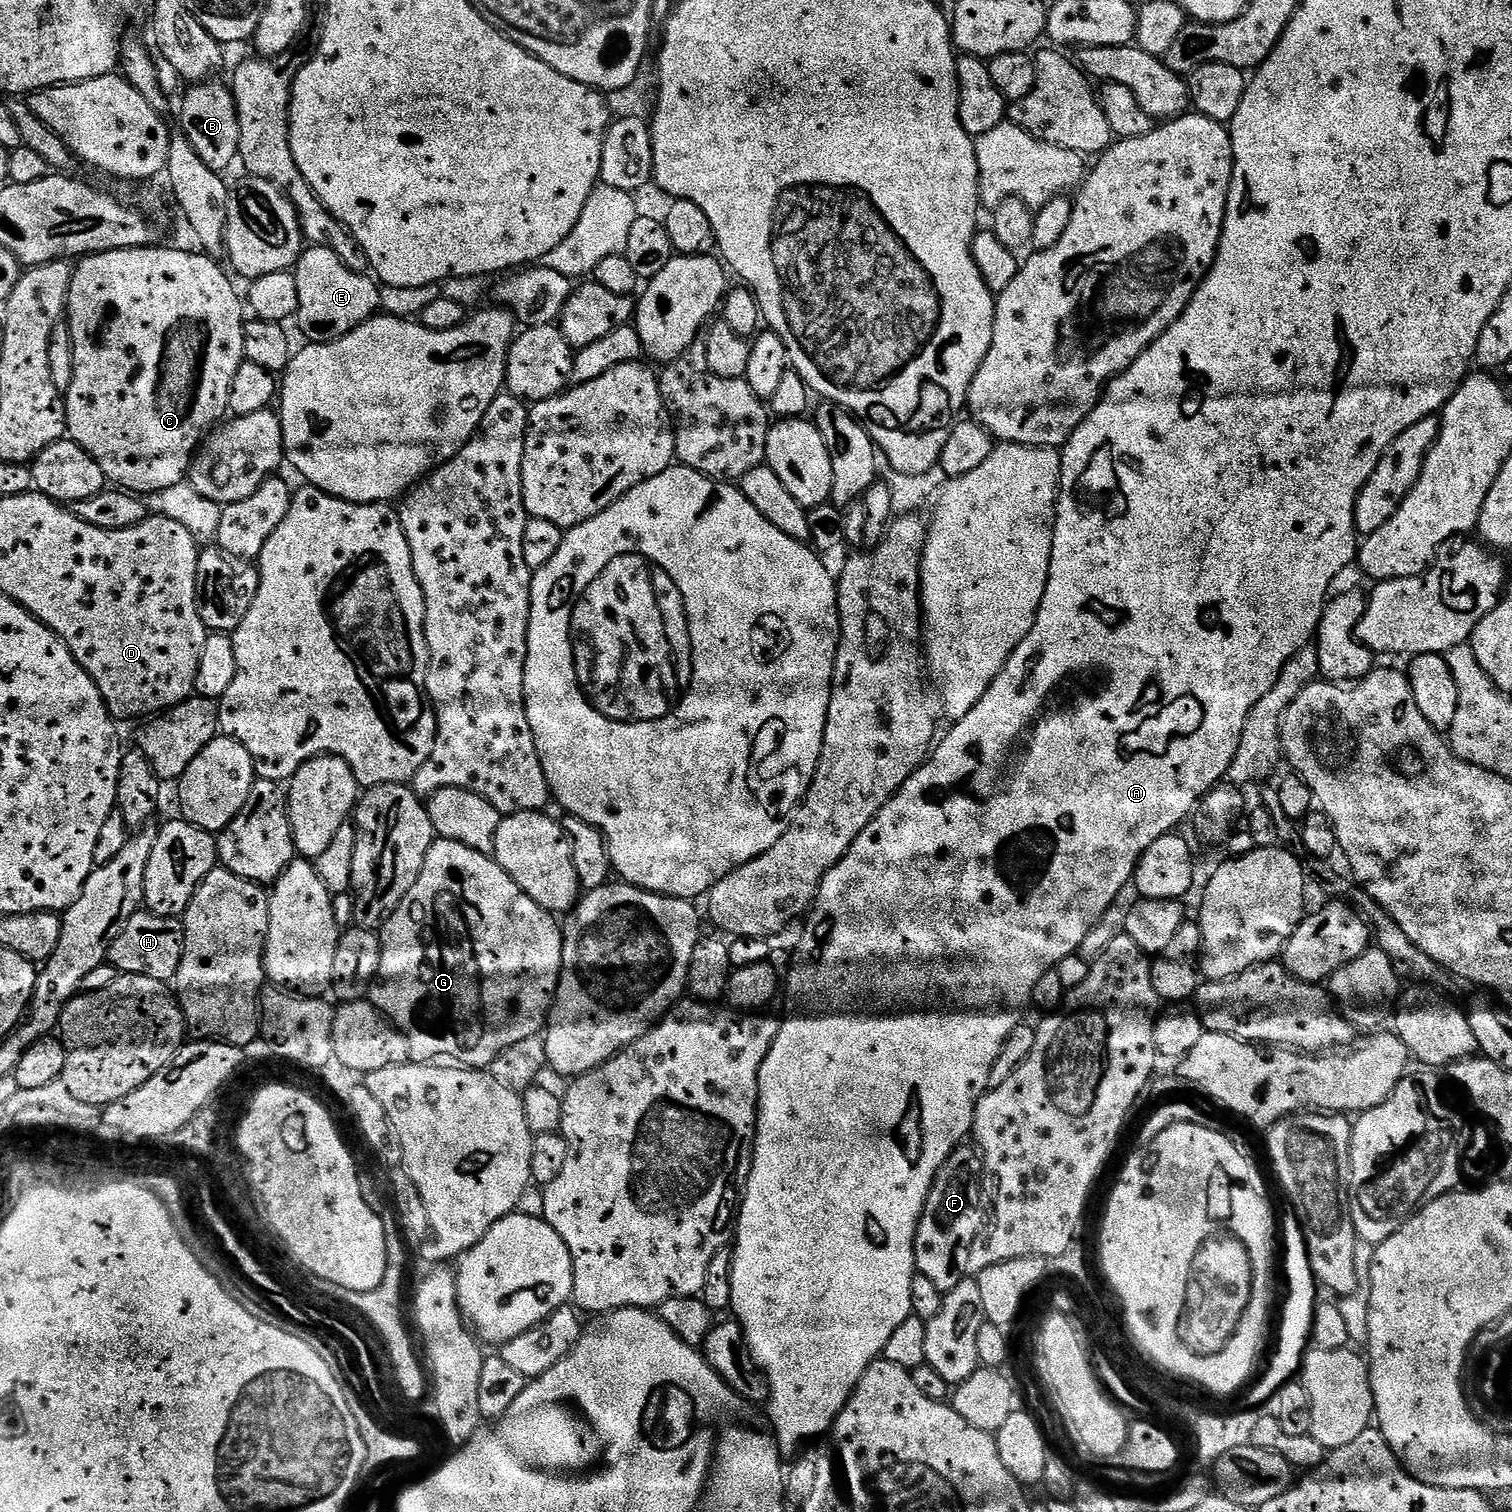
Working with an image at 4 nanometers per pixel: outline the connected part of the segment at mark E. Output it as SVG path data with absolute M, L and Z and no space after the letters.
M305 247L296 261L294 275L298 282L298 310L294 320L300 323L305 341L329 344L332 340L341 340L377 315L381 285L371 275L350 270L334 250Z

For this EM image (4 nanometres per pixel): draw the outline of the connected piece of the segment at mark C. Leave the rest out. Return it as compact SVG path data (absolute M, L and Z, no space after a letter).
M164 247L123 248L109 252L93 252L91 256L83 257L73 267L72 280L68 283L66 323L72 335L74 378L70 382L64 402L66 432L75 444L82 446L82 450L90 454L90 458L94 458L94 462L98 462L98 466L102 466L105 481L133 494L151 494L158 490L166 490L166 486L185 483L192 466L192 458L196 455L202 441L217 427L218 422L225 419L230 398L230 382L234 382L234 374L238 374L238 366L245 361L246 308L242 303L241 293L239 296L235 286L228 281L229 273L227 271L224 273L216 265L219 263L207 254L201 254L199 251L183 252L180 248Z

